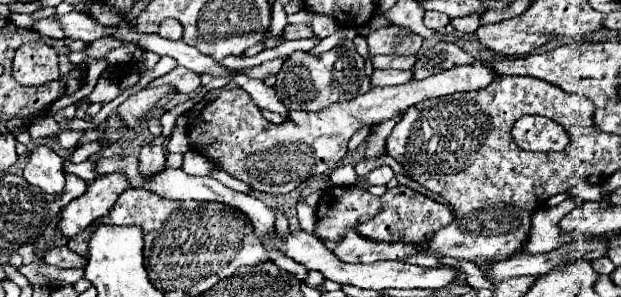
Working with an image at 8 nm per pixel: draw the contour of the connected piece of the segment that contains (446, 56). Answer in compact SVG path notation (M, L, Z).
M438 42L424 56L420 56L418 62L414 64L414 78L422 80L426 76L434 76L448 68L464 66L464 64L472 64L472 62L474 62L474 56L464 52L460 46L456 46L452 42Z

